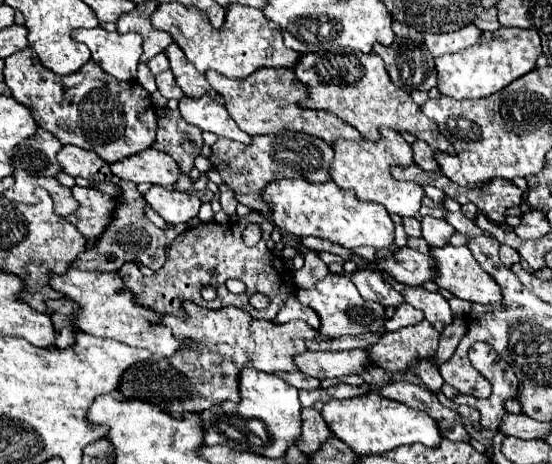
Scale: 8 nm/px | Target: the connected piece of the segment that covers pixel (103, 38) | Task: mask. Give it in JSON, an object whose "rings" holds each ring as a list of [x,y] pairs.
{"rings":[[[78,28],[72,32],[72,38],[76,42],[82,42],[90,50],[90,60],[100,66],[106,74],[114,76],[116,80],[134,80],[136,78],[136,66],[142,56],[142,36],[136,32],[130,34],[118,34],[118,32],[106,32],[104,28]]]}

